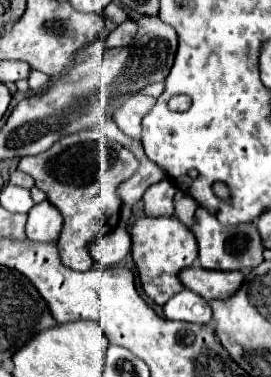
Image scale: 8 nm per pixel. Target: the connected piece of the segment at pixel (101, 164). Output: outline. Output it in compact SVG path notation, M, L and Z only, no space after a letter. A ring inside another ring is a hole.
M88 129L64 135L48 151L20 159L18 169L34 177L36 187L44 189L48 201L64 217L64 227L58 239L62 263L76 271L92 269L94 261L88 255L88 245L96 237L112 231L116 221L120 221L122 203L118 185L138 171L138 159L128 149L120 147L120 143L108 141L102 133Z

